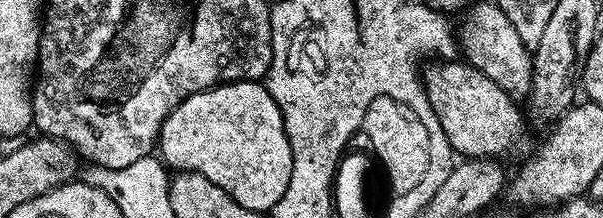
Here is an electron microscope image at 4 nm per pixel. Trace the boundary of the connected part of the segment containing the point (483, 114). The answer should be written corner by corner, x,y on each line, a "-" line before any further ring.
443,59
438,63
424,68
421,80
447,142
463,159
502,158
502,153
509,152
523,137
525,117
515,106
518,105
516,98
462,60

